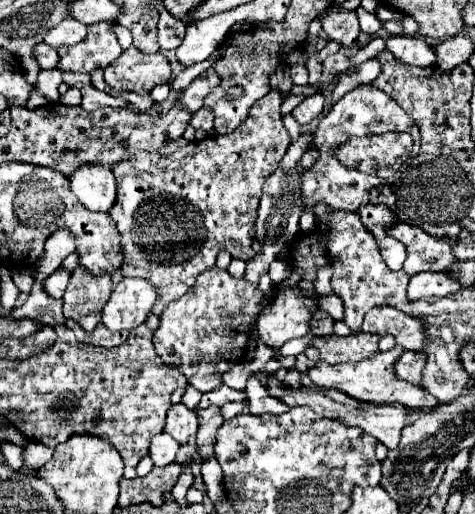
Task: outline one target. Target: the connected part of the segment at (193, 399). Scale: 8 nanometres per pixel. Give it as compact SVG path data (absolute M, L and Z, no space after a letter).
M188 385L186 393L184 393L184 397L182 397L182 403L184 403L186 407L190 407L190 409L196 409L196 405L198 405L200 399L202 399L202 393L200 393L200 391L194 391L194 387Z

